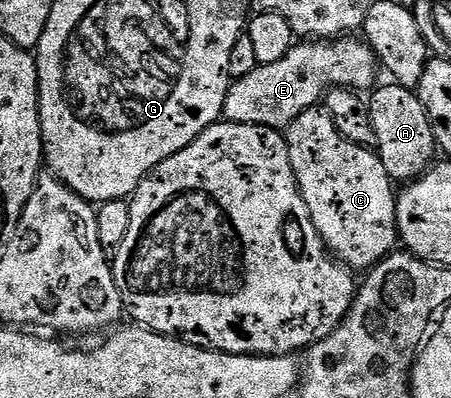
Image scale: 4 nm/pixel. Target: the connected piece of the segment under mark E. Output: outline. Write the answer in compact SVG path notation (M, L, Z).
M338 37L336 39L311 39L294 42L287 57L279 61L262 63L247 77L230 82L229 92L225 94L224 118L231 123L246 123L260 127L288 128L303 112L316 108L324 100L326 90L331 87L352 87L354 89L372 88L378 82L379 60L368 43L357 37Z

